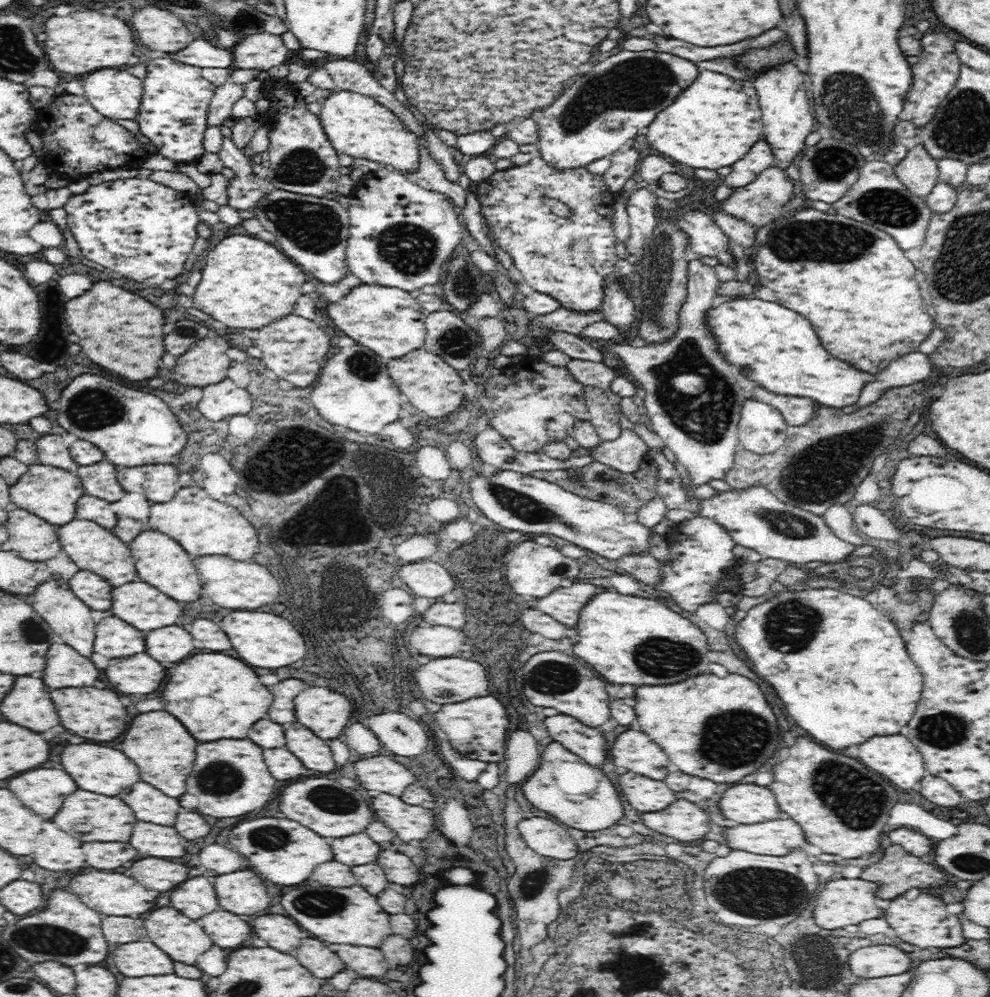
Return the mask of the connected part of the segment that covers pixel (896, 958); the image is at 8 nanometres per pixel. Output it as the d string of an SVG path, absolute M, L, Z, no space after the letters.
M868 946L850 954L848 970L860 978L882 978L912 972L912 960L896 946Z

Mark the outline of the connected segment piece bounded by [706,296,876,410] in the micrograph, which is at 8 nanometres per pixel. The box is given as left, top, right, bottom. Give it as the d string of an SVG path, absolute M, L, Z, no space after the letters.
M738 296L726 302L718 300L706 312L706 324L718 338L724 358L772 394L810 398L818 406L842 410L844 406L858 404L864 384L876 380L876 374L862 372L830 356L806 318L774 302L750 296Z

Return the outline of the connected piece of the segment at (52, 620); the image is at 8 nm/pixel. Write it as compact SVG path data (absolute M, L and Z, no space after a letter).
M52 576L50 580L46 580L34 588L34 594L30 598L32 598L30 602L32 602L34 610L48 622L48 626L56 634L58 642L72 646L84 658L92 658L94 642L96 642L96 622L90 616L92 610L72 592L70 582L66 582L58 576Z

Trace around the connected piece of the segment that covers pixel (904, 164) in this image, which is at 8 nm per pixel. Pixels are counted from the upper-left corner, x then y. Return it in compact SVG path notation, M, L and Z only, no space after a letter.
M916 146L906 152L906 158L896 166L898 180L916 196L928 198L932 188L940 182L938 162L928 154L924 146Z

